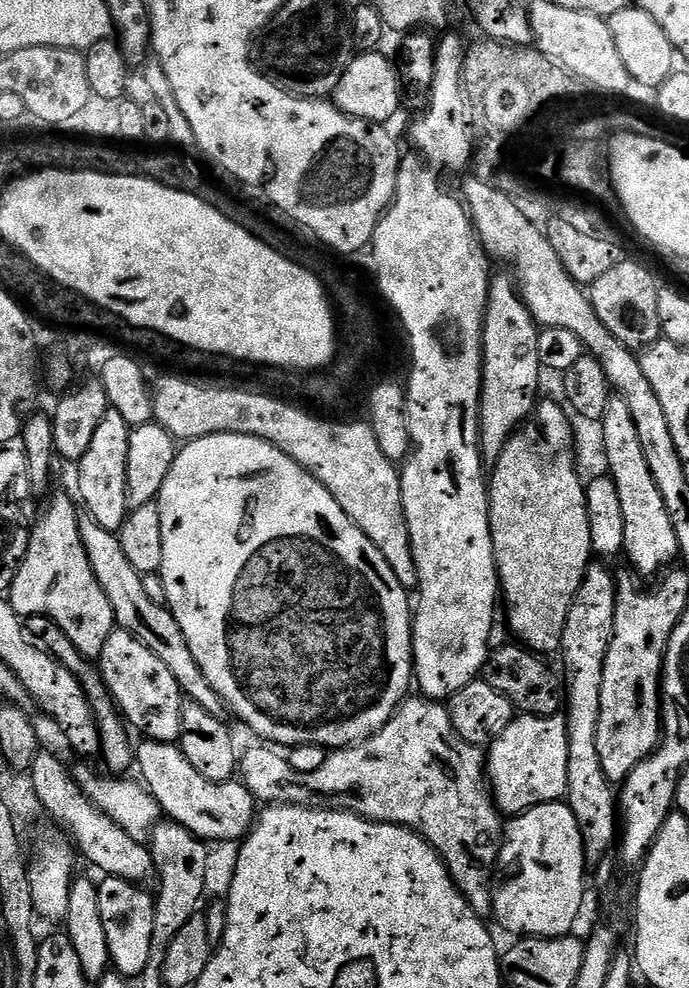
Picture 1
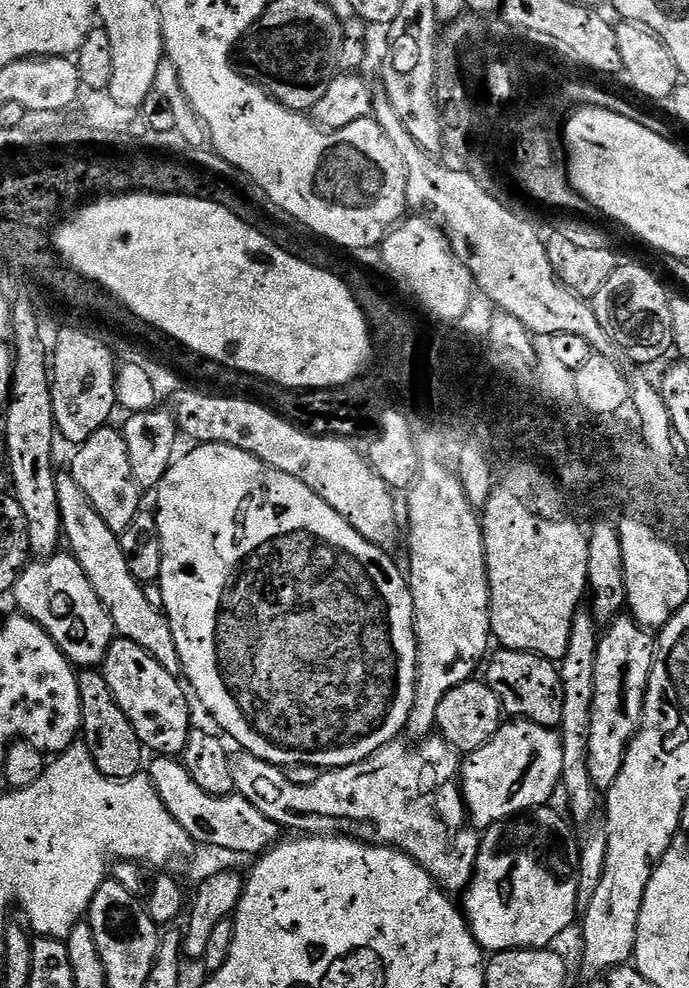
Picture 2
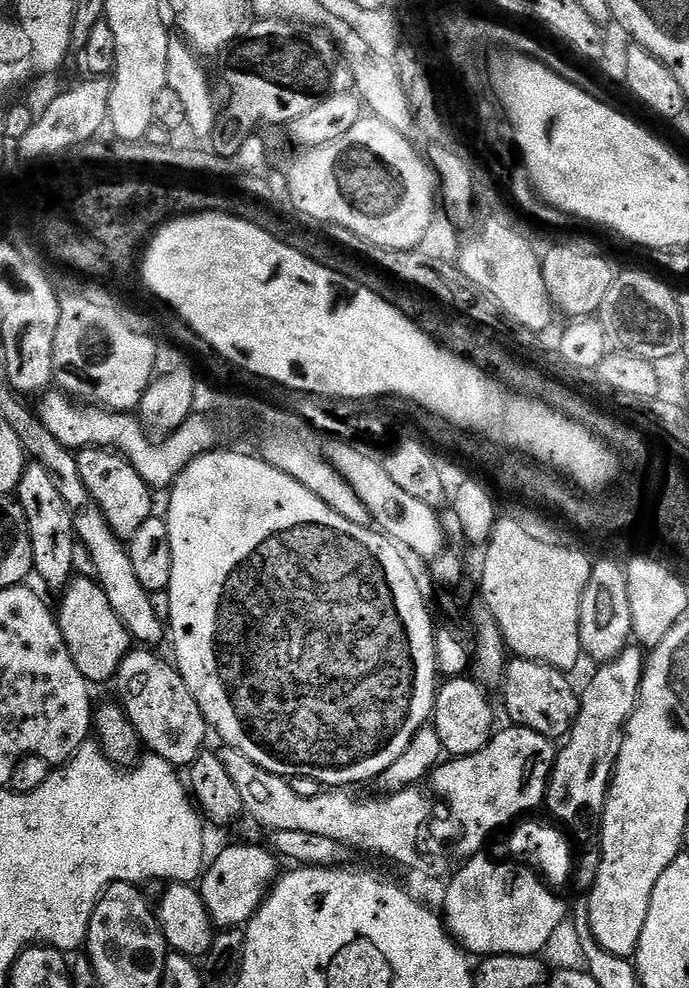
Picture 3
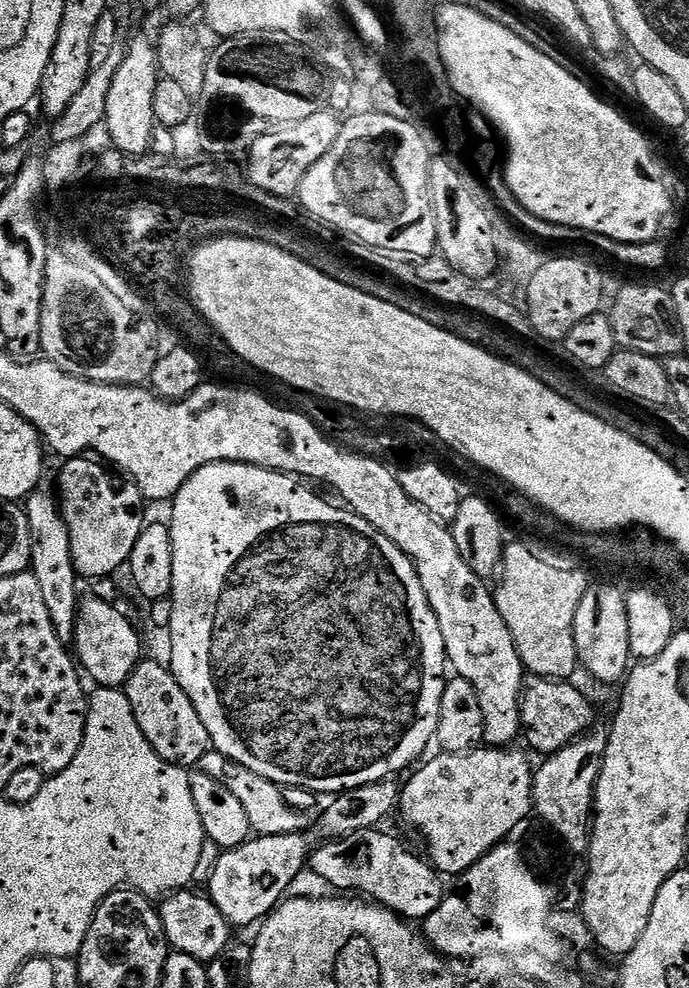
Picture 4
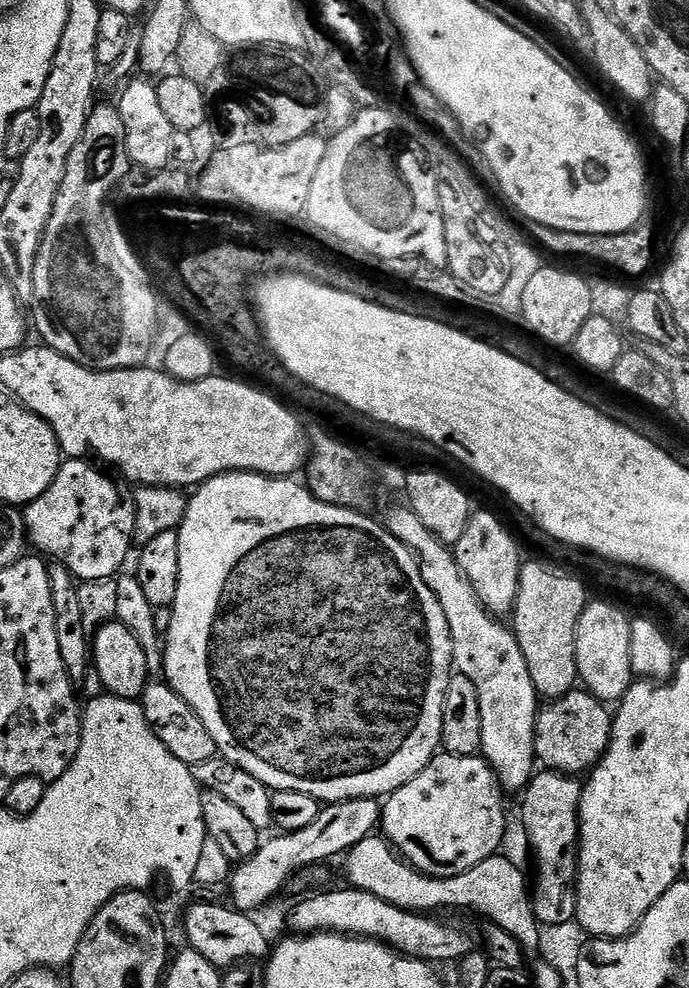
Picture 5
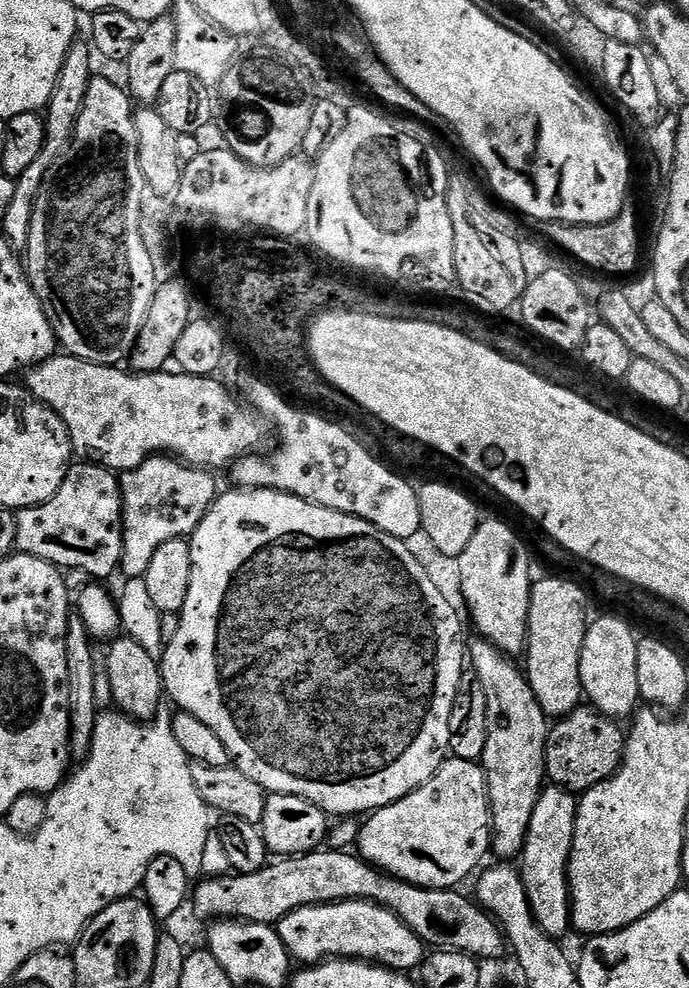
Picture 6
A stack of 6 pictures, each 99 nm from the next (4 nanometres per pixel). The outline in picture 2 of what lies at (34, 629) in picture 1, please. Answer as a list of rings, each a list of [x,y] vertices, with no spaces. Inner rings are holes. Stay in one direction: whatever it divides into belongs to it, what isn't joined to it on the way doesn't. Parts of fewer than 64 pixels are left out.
[[[83,669],[77,673],[79,697],[82,698],[83,722],[81,733],[83,743],[90,750],[99,772],[111,780],[128,780],[139,775],[144,768],[146,749],[134,731],[134,726],[118,706],[103,673],[97,669]]]

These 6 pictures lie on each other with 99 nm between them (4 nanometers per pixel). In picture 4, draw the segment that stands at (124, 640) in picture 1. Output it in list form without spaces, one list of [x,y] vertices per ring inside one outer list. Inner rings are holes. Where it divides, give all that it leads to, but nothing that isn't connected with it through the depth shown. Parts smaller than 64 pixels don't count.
[[[141,659],[134,674],[130,674],[126,691],[130,706],[134,706],[134,718],[138,718],[142,734],[146,734],[146,742],[150,742],[166,762],[185,770],[195,769],[202,754],[212,748],[212,739],[206,726],[202,726],[202,718],[198,718],[198,710],[194,710],[194,702],[190,702],[190,698],[186,698],[186,690],[178,686],[171,667],[156,660]]]

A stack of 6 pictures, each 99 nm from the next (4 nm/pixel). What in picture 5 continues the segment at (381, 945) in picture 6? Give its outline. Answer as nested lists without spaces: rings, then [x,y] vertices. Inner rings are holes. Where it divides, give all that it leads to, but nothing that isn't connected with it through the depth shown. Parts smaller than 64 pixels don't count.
[[[343,886],[337,892],[324,892],[321,896],[301,899],[290,917],[290,928],[296,934],[314,932],[339,932],[350,936],[362,936],[366,940],[379,940],[393,952],[402,956],[413,956],[415,960],[431,962],[440,966],[443,960],[459,962],[474,950],[472,936],[456,924],[447,924],[428,914],[407,912],[405,908],[382,902],[369,892],[351,886]]]

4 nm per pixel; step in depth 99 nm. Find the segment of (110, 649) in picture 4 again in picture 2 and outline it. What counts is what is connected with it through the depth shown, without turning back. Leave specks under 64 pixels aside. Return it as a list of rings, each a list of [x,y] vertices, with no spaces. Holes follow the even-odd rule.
[[[57,554],[29,563],[16,579],[15,596],[20,607],[17,609],[48,631],[73,665],[81,669],[103,665],[116,636],[116,627],[106,606],[94,594],[90,578],[86,578],[82,566],[71,554]]]

